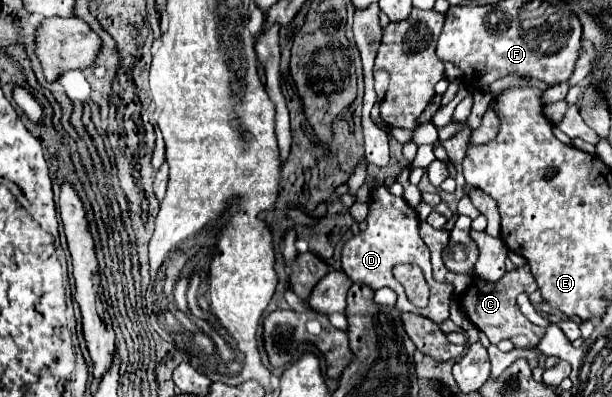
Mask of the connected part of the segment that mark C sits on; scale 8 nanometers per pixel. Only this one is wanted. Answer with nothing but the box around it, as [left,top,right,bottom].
[460,265,546,347]

